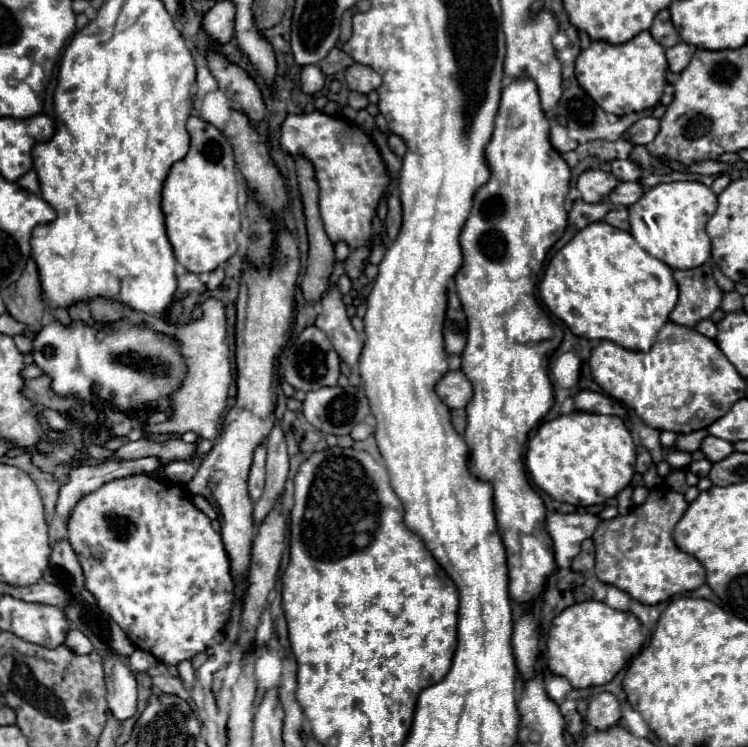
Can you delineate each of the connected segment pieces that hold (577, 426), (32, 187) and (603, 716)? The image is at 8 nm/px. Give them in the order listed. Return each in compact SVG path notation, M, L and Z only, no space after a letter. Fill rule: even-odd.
M572 412L540 424L526 448L526 468L548 496L574 506L600 506L626 488L634 476L636 446L618 416Z
M30 170L30 172L26 172L20 180L18 180L18 184L24 188L24 190L28 190L28 192L40 192L40 184L38 184L38 176L36 176L36 172L34 170Z
M602 692L590 698L586 712L586 722L590 726L594 726L596 730L606 730L614 726L618 720L620 720L620 704L614 694Z

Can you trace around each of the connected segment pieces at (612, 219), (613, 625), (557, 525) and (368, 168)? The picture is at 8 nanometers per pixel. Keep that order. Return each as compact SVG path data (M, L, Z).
M624 206L610 210L610 212L608 212L608 216L606 216L604 220L606 220L608 224L612 224L612 226L620 228L620 230L628 230L628 228L630 228L630 226L628 226L628 210L626 210Z
M586 600L562 610L548 632L548 668L570 680L574 688L602 686L610 682L640 652L646 636L632 612L610 608L606 602Z
M574 512L574 514L548 514L546 530L554 542L554 558L560 568L570 568L574 556L580 552L582 540L590 538L600 518L590 512Z
M310 112L300 116L286 116L280 126L280 146L292 156L306 156L316 168L320 186L320 216L330 240L348 242L352 250L372 242L372 218L384 190L388 186L386 164L370 140L354 122L344 116L328 116L324 112Z

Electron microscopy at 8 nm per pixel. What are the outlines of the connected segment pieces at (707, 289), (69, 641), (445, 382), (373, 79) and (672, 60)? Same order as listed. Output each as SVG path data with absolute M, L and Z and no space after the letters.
M702 264L692 270L674 270L674 280L680 290L676 308L670 312L670 320L682 326L694 328L700 320L720 306L722 290L718 288L710 264Z
M70 630L66 636L66 646L76 652L76 654L90 654L92 652L92 642L80 632L80 630Z
M448 370L438 380L436 394L448 408L464 408L472 398L472 384L462 370Z
M354 62L352 66L346 68L346 84L354 92L368 94L380 86L380 74L370 66Z
M678 42L676 46L666 50L666 58L670 64L670 72L682 72L688 66L688 60L692 58L694 48L686 42Z

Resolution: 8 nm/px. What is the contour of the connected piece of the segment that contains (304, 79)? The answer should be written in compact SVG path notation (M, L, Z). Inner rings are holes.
M304 66L300 76L300 90L304 94L316 94L324 88L324 74L318 66Z

